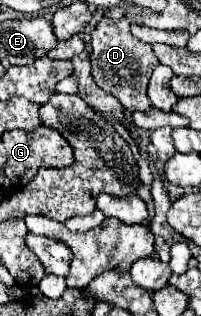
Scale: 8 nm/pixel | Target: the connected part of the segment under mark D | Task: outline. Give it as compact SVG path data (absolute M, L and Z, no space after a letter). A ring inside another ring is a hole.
M102 18L100 24L92 32L92 76L94 82L108 94L120 100L122 108L128 112L134 110L148 110L150 100L146 94L146 86L150 74L154 72L158 60L152 52L150 44L140 42L130 34L130 22L126 20L106 20Z

